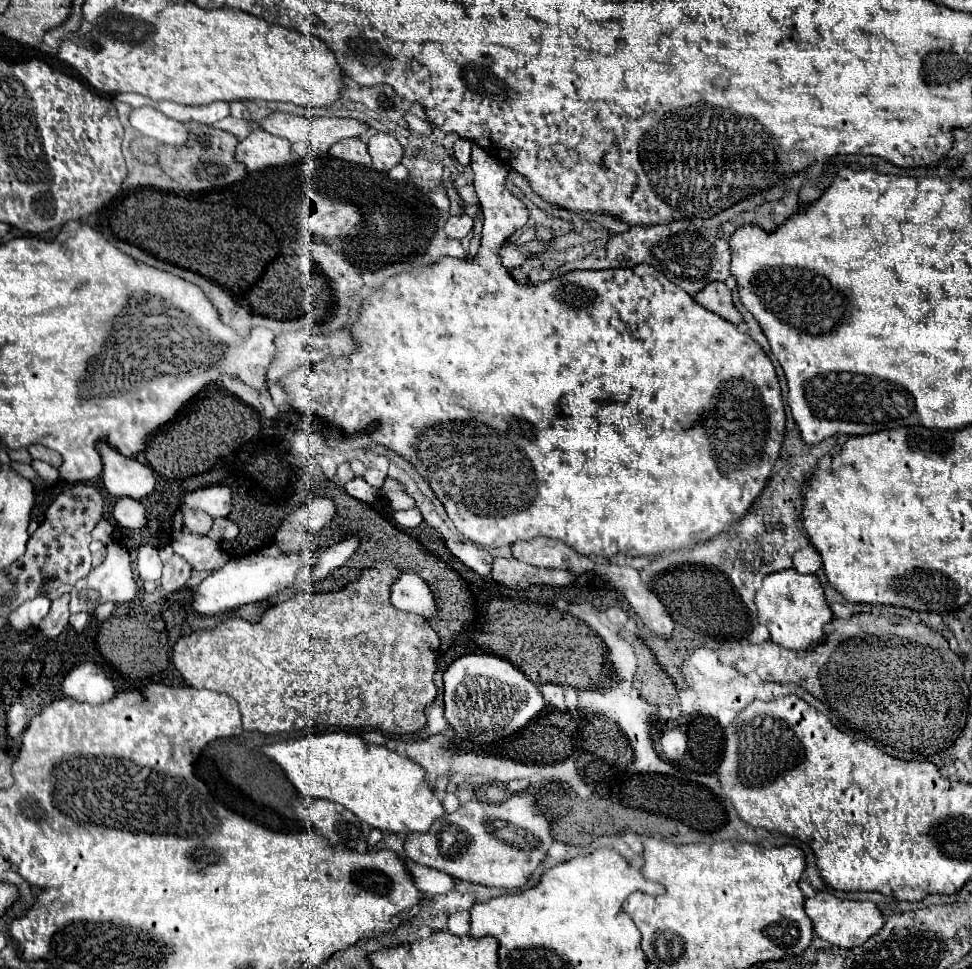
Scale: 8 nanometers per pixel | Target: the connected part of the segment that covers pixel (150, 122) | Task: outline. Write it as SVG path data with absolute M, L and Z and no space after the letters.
M151 106L135 108L131 112L129 122L141 134L157 138L159 142L165 142L165 144L183 144L187 140L187 134L189 134L189 130L183 122L173 120Z

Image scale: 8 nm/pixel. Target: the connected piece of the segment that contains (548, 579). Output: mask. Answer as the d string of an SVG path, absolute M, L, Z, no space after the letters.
M495 558L491 576L497 582L503 582L511 588L527 588L531 584L549 584L549 586L569 586L575 577L569 570L545 570L523 564L515 558Z

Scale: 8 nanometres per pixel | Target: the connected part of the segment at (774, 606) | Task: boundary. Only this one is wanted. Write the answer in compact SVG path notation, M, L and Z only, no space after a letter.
M795 568L765 576L759 594L755 596L755 604L759 610L759 622L769 628L771 640L789 650L807 650L819 644L823 638L823 626L833 620L819 578L813 574L799 574Z

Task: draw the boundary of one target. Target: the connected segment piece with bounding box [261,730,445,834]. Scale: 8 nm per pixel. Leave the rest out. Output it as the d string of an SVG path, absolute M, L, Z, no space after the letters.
M355 732L309 733L296 739L273 742L261 748L277 762L293 786L311 798L325 798L351 810L359 820L383 832L427 832L445 810L425 780L425 768L387 750L367 744Z

